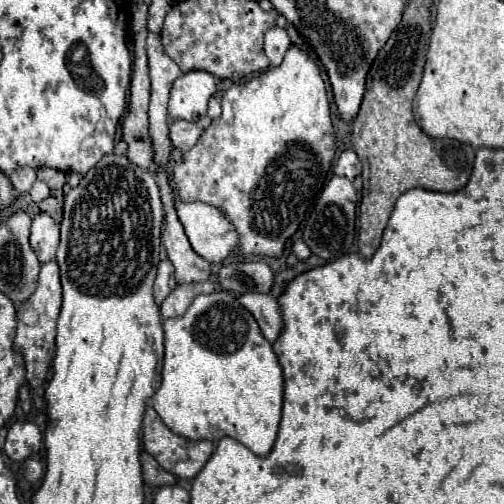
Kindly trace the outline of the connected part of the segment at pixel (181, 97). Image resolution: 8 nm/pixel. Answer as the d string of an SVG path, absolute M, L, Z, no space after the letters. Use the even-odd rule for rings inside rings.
M193 70L173 82L169 96L169 116L175 120L197 120L207 112L207 102L217 90L217 78L209 72Z

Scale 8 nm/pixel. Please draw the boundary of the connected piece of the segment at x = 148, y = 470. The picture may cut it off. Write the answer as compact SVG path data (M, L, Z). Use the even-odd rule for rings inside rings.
M147 452L141 454L141 466L143 466L143 480L149 486L163 486L163 484L177 484L177 478L169 474L165 468L161 468Z

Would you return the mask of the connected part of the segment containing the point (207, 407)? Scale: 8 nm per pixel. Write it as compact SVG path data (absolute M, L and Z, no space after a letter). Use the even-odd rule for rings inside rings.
M215 290L213 294L201 294L193 300L193 304L187 308L187 312L181 318L169 318L163 322L163 330L165 330L165 362L163 362L163 380L159 390L155 392L155 396L151 398L151 406L155 408L155 412L161 416L161 420L165 422L165 426L187 438L187 440L211 440L211 442L219 442L221 438L229 436L237 442L241 442L243 446L247 446L253 454L257 456L265 456L269 454L269 450L275 444L277 438L277 430L279 430L279 420L281 420L281 406L283 406L283 370L281 364L277 360L277 354L273 352L269 340L261 334L253 314L249 314L249 310L245 310L239 302L237 296L229 290Z

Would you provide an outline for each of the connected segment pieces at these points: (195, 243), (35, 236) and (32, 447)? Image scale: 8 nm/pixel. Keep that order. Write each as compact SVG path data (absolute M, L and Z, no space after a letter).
M203 202L177 204L177 216L193 252L207 262L221 264L237 246L233 224L217 208Z
M39 212L31 224L31 246L39 256L39 262L49 262L55 258L59 244L59 224L47 214Z
M15 422L9 428L3 450L11 460L21 462L31 454L39 452L39 448L41 448L41 432L33 422Z

